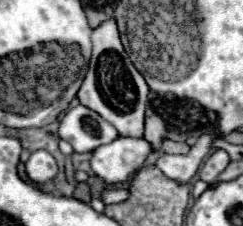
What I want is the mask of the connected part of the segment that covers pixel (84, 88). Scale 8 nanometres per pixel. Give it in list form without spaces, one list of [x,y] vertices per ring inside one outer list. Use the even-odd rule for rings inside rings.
[[[114,18],[104,20],[98,28],[92,30],[92,58],[86,72],[86,78],[80,86],[78,100],[90,110],[98,112],[104,120],[108,120],[120,134],[142,138],[144,132],[144,110],[148,100],[148,84],[142,74],[130,62],[118,34],[118,26]]]

